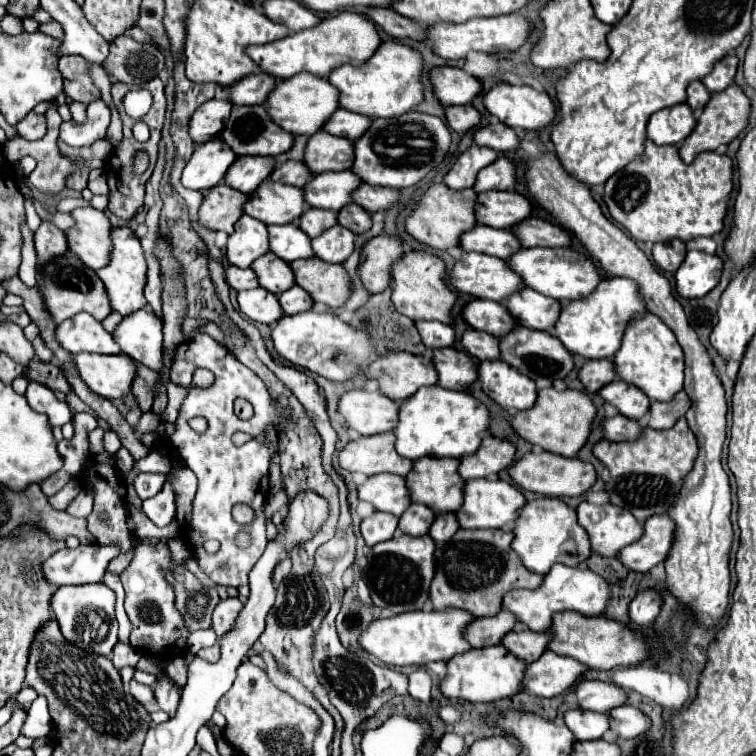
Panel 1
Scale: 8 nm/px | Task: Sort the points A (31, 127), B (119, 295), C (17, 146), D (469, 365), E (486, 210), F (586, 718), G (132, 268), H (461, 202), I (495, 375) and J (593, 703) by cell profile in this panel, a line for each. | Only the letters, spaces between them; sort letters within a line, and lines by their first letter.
A
B G
C
D
E
F
H
I
J

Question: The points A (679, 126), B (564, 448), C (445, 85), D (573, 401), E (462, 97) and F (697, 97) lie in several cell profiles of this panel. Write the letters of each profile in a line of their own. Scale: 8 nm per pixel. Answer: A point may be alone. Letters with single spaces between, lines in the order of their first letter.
A
B D
C E
F

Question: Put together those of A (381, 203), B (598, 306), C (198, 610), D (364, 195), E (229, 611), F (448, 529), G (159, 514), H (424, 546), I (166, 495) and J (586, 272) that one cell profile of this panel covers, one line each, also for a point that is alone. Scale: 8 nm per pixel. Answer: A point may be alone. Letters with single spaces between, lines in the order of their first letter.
A D
B
C
E
F
G I
H
J

